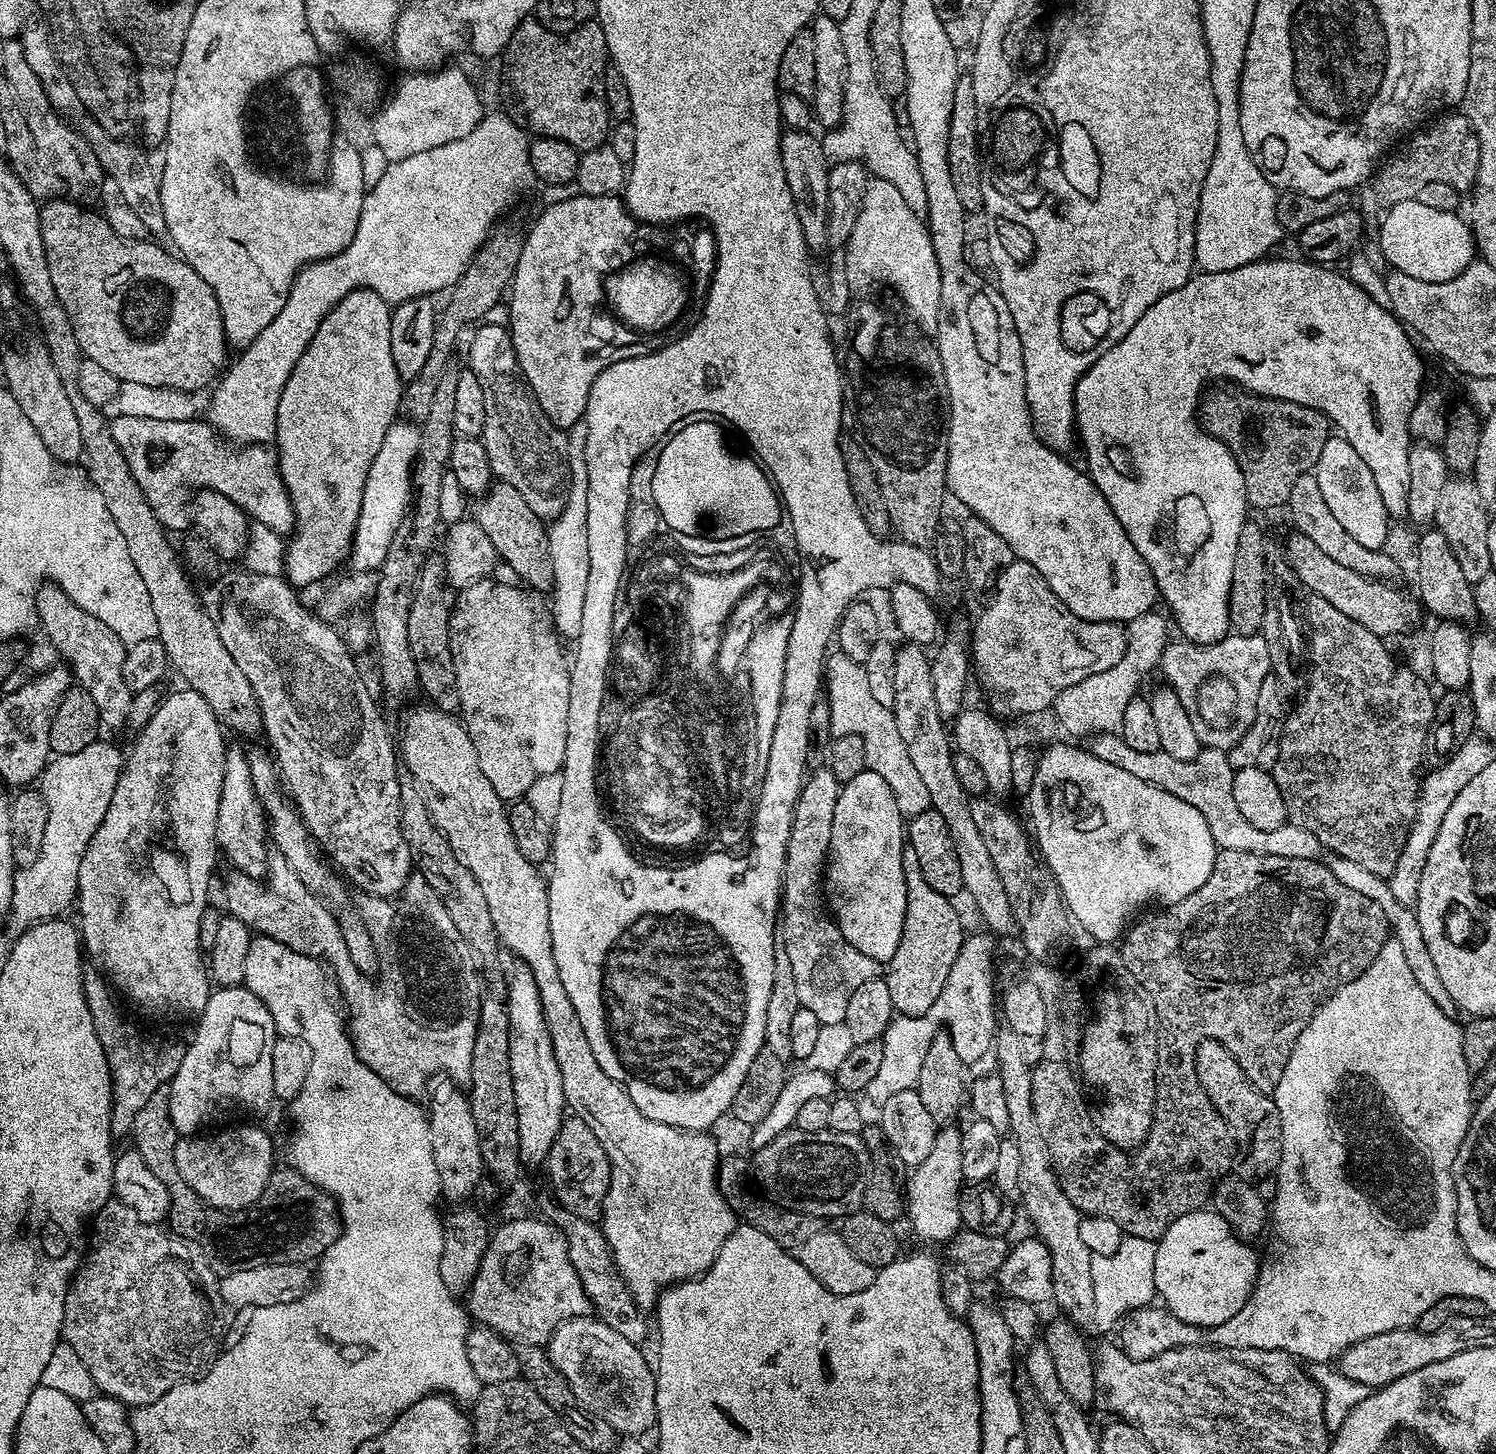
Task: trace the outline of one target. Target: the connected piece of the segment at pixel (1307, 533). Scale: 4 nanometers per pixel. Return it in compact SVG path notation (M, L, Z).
M1312 472L1302 474L1302 478L1294 482L1294 487L1290 489L1286 512L1292 515L1292 524L1296 527L1293 529L1299 535L1310 538L1310 542L1314 542L1327 557L1337 561L1339 565L1378 581L1388 582L1393 579L1391 576L1396 572L1395 558L1388 553L1388 550L1361 546L1356 539L1350 538L1350 534L1346 534L1346 529L1336 521L1334 513L1327 508L1322 498L1322 490L1318 487L1318 478Z

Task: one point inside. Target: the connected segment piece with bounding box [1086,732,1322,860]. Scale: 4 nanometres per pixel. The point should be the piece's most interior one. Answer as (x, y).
(1205, 782)

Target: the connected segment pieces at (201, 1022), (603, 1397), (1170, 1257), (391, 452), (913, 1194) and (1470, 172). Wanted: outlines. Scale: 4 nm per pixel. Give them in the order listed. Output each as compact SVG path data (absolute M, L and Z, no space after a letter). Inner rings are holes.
M217 987L209 995L195 1024L196 1033L193 1034L192 1041L187 1041L182 1066L178 1066L168 1088L170 1119L174 1130L180 1136L190 1136L212 1126L207 1124L212 1124L223 1116L256 1118L252 1116L266 1115L276 1100L270 1054L278 1038L268 1007L246 987Z
M591 1315L576 1316L553 1330L546 1351L574 1390L577 1405L598 1414L598 1418L606 1418L621 1437L639 1437L657 1423L658 1381L653 1365L618 1330L610 1330Z
M1211 1210L1187 1212L1175 1220L1160 1237L1154 1254L1154 1282L1163 1307L1182 1318L1182 1322L1205 1328L1213 1328L1215 1324L1226 1322L1226 1318L1234 1318L1234 1314L1242 1310L1245 1300L1252 1295L1256 1274L1260 1270L1261 1261L1256 1260L1252 1247L1249 1241L1241 1240L1232 1227Z
M392 423L390 430L386 430L386 438L382 438L382 450L378 450L370 466L370 474L366 478L362 510L356 523L359 551L361 548L365 558L373 560L373 565L376 566L386 558L390 542L394 538L394 530L398 530L398 526L408 515L412 498L412 463L416 461L418 454L420 430L415 423L400 423Z
M948 1126L937 1131L934 1150L906 1180L906 1212L912 1215L912 1228L924 1240L947 1242L961 1231L960 1194L966 1181L962 1174L961 1129ZM945 1131L945 1132L944 1132ZM912 1176L912 1177L911 1177Z
M1444 114L1424 127L1403 145L1405 148L1397 156L1389 155L1379 165L1370 186L1381 205L1391 206L1414 200L1418 190L1422 190L1422 186L1430 182L1446 182L1446 186L1454 186L1462 194L1467 193L1476 183L1480 147L1466 117L1463 114Z

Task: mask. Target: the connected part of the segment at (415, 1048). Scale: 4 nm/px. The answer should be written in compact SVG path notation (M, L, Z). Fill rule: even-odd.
M413 874L398 893L397 900L368 896L365 901L358 916L368 928L374 944L380 981L371 984L368 981L371 979L352 964L350 954L342 946L337 947L336 956L326 960L327 967L334 973L334 980L340 983L340 992L348 1007L346 1031L358 1058L370 1066L374 1074L381 1076L396 1093L409 1098L420 1098L424 1091L425 1095L430 1088L428 1079L431 1076L443 1074L456 1082L469 1081L474 1038L477 1037L477 1022L480 1020L482 978L478 962L459 934L442 898L424 876Z

